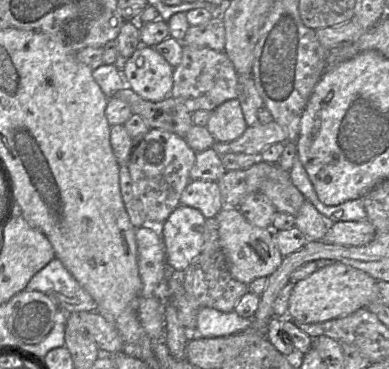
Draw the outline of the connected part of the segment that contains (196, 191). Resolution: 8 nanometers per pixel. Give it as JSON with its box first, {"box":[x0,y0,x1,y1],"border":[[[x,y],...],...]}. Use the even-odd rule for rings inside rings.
{"box":[180,180,224,218],"border":[[[191,180],[180,197],[180,204],[199,210],[207,218],[216,217],[224,207],[217,182]]]}

